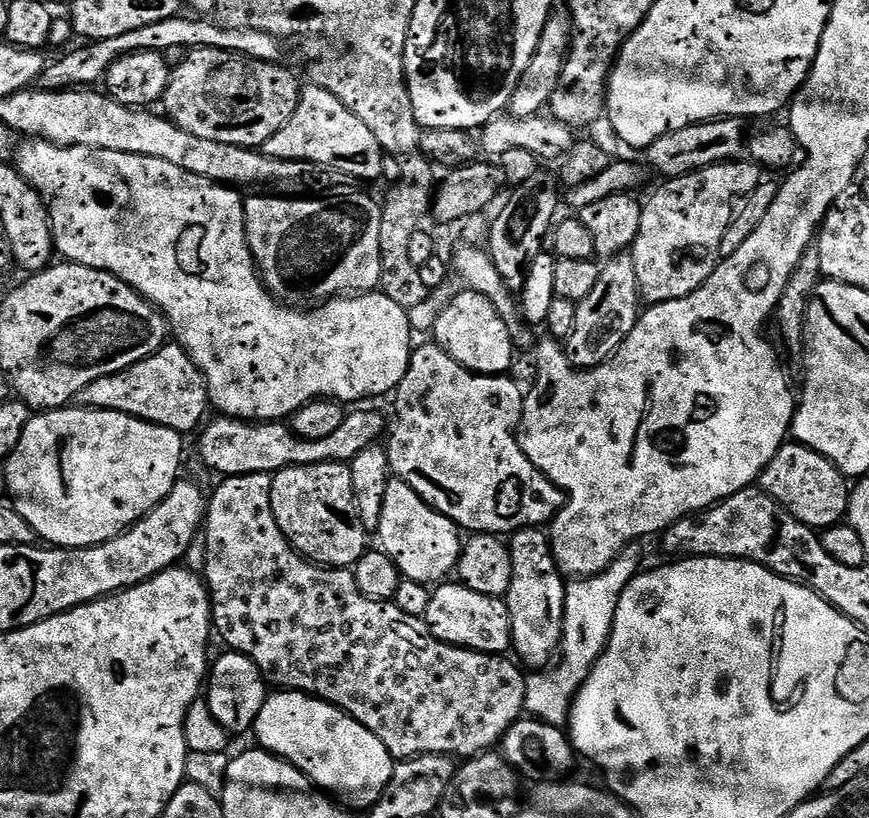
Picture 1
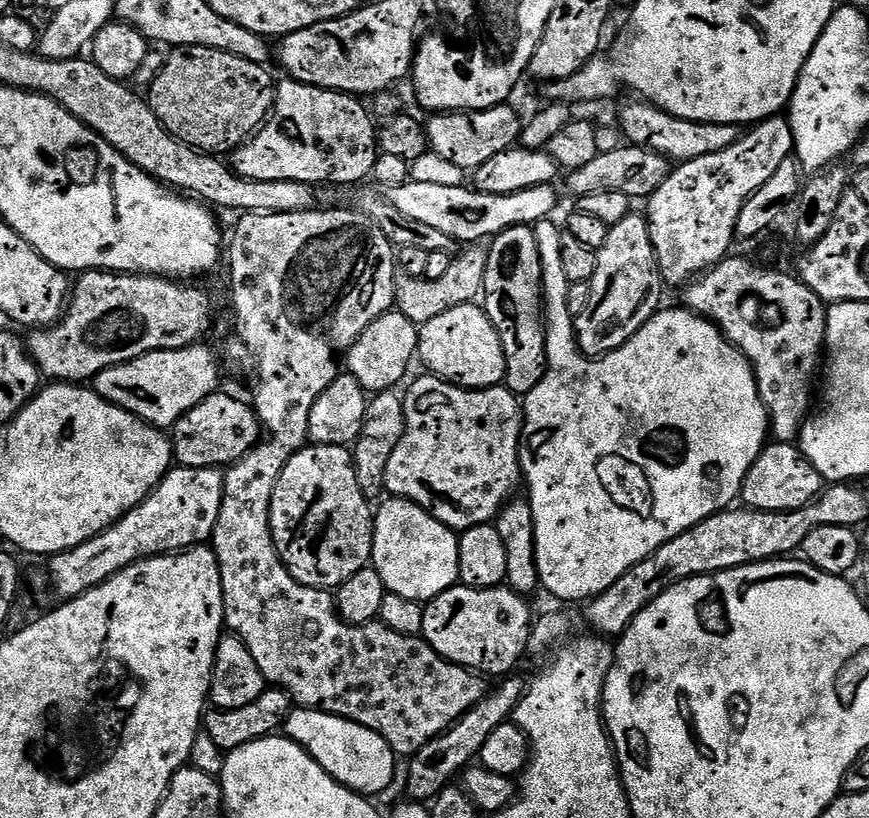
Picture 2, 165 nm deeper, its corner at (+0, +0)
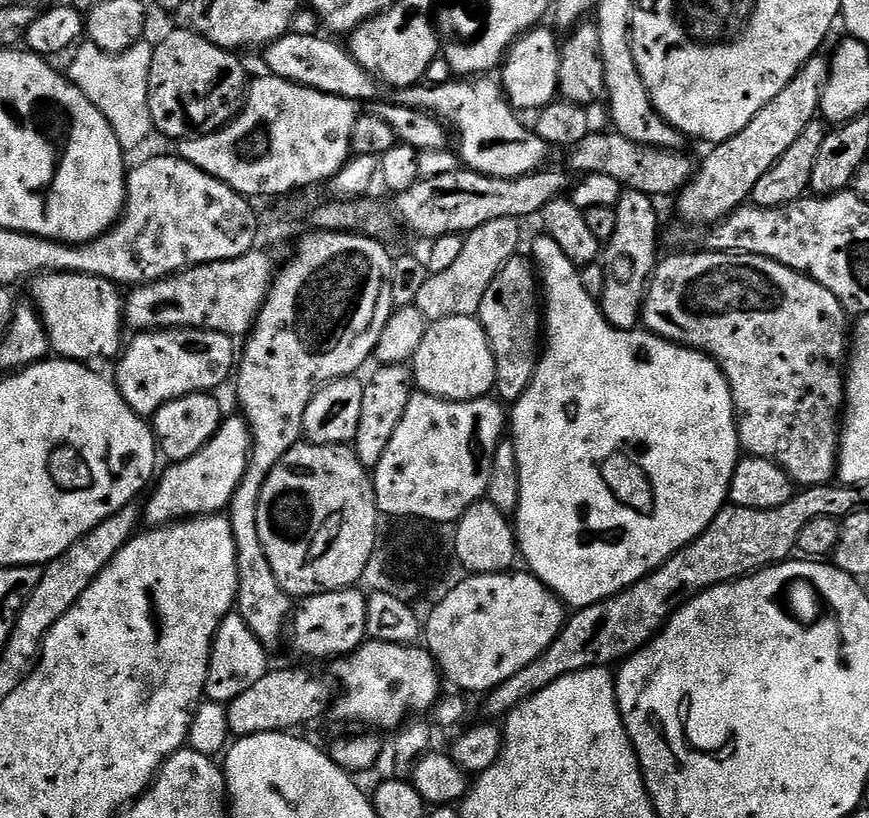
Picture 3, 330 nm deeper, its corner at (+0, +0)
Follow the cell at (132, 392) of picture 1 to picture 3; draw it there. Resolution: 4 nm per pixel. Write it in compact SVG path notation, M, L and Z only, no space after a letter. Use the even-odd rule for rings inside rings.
M173 328L159 332L142 332L131 337L126 347L121 351L116 364L114 383L122 398L134 410L145 418L151 418L166 402L174 402L183 396L195 392L211 393L224 379L231 377L234 365L238 360L237 349L232 349L233 337L223 336L220 332L207 332L201 328Z

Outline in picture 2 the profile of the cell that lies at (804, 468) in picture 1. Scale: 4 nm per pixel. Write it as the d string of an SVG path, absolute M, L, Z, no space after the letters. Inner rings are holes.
M772 442L760 453L754 466L750 466L744 484L740 487L739 499L749 509L758 512L789 512L811 504L825 487L824 477L814 470L812 463L795 443Z

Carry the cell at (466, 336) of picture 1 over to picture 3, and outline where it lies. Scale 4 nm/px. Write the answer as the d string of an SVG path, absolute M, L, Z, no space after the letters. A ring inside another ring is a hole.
M455 316L429 323L410 367L415 387L443 400L482 400L496 386L494 354L476 316Z

